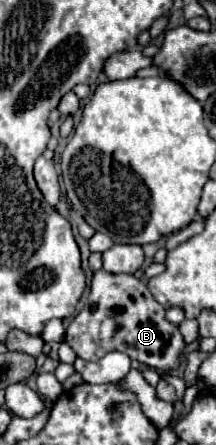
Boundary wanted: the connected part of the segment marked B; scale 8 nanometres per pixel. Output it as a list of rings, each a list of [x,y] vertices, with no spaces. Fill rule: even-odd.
[[[104,270],[94,272],[88,300],[68,324],[64,342],[84,360],[100,360],[104,354],[118,350],[160,372],[176,368],[184,348],[178,326],[166,320],[166,310],[154,300],[148,286],[140,278],[128,274],[112,276]]]

